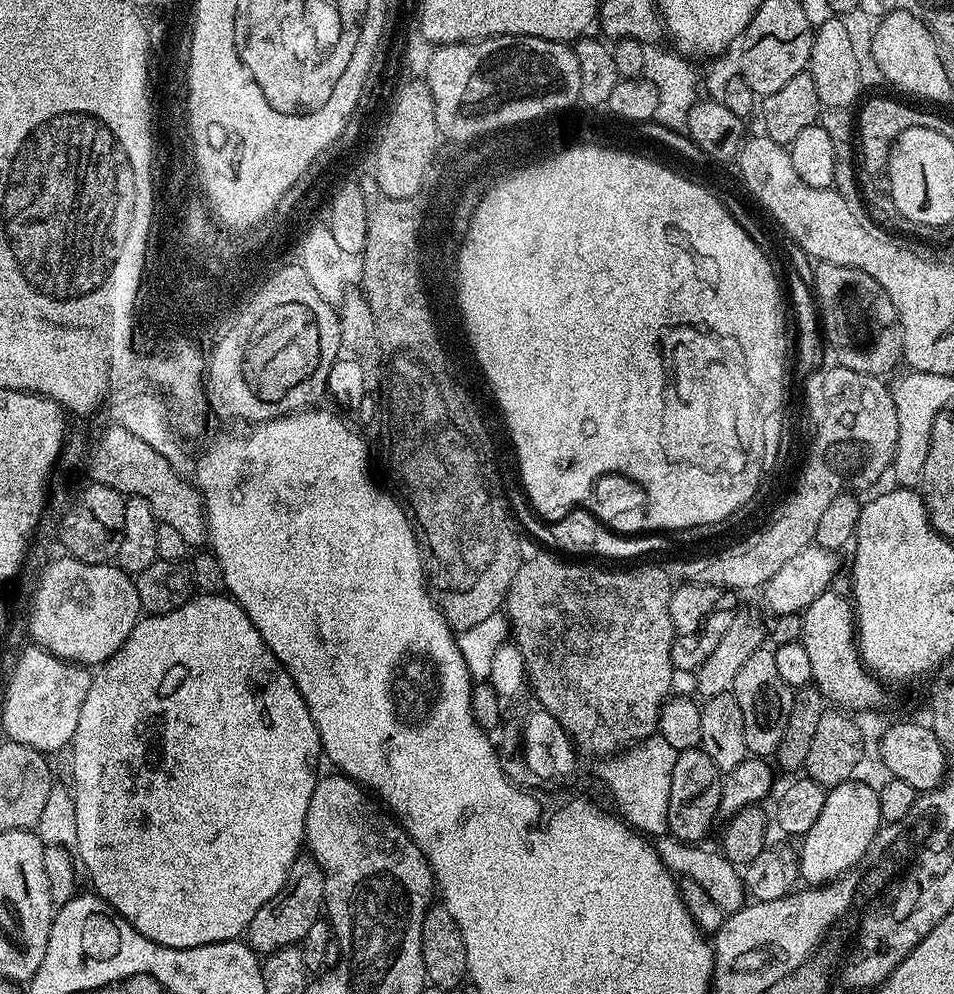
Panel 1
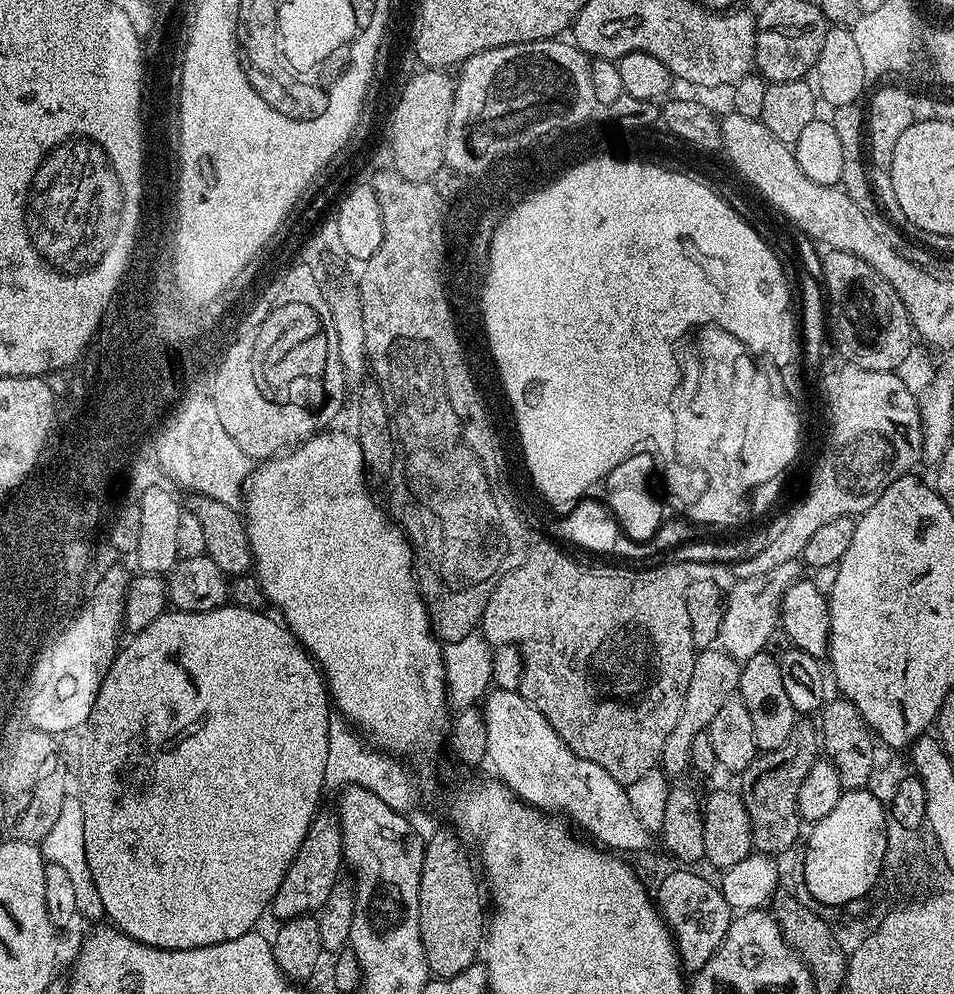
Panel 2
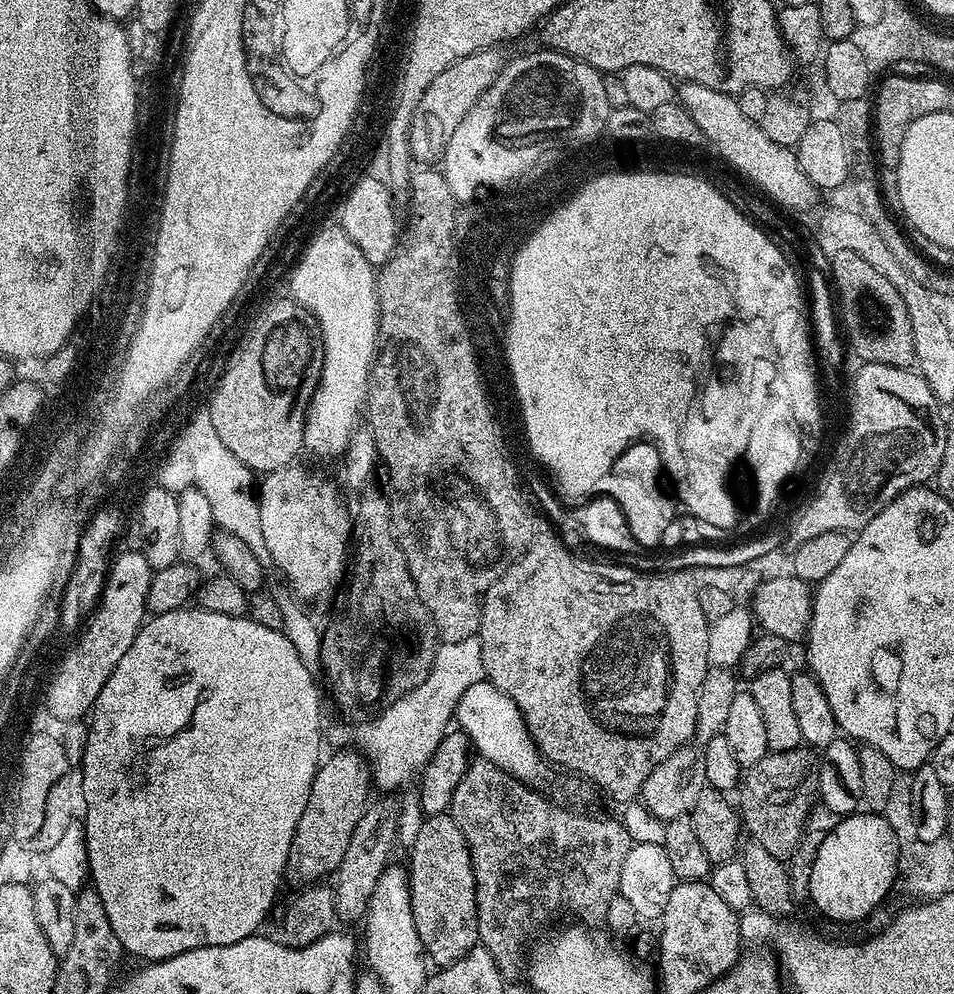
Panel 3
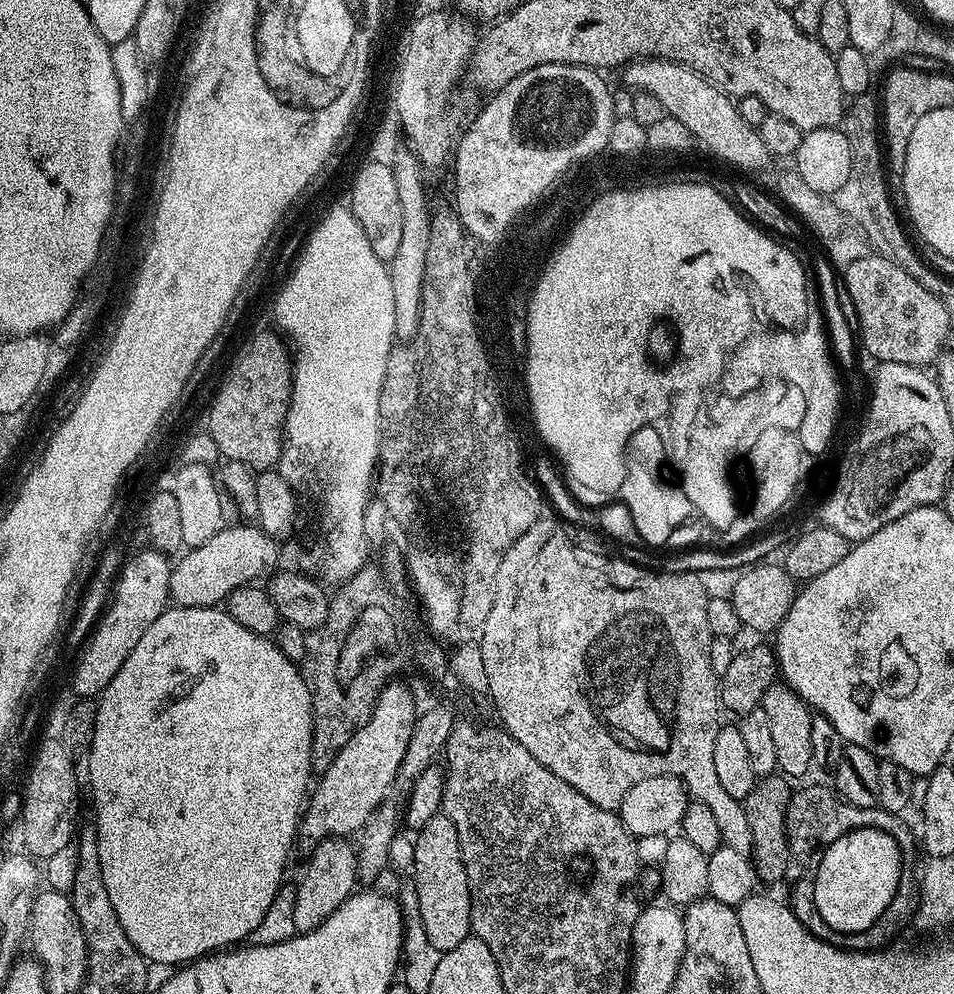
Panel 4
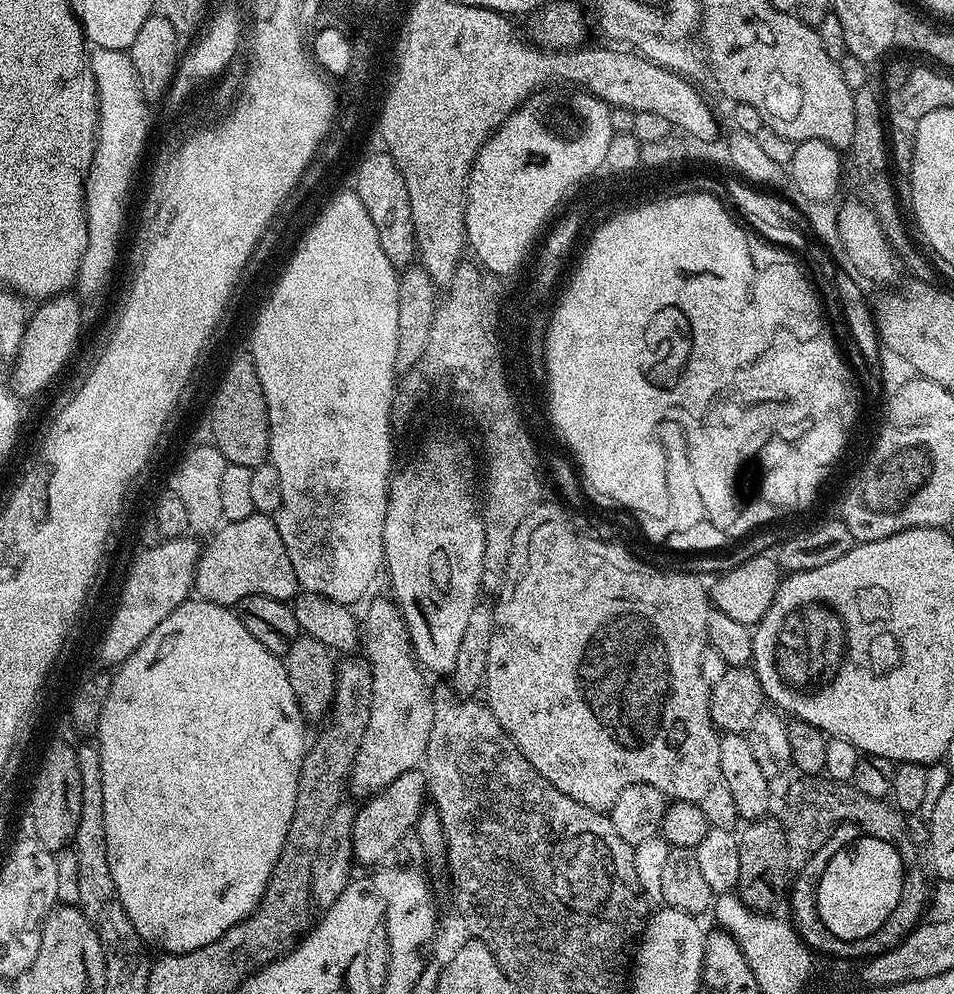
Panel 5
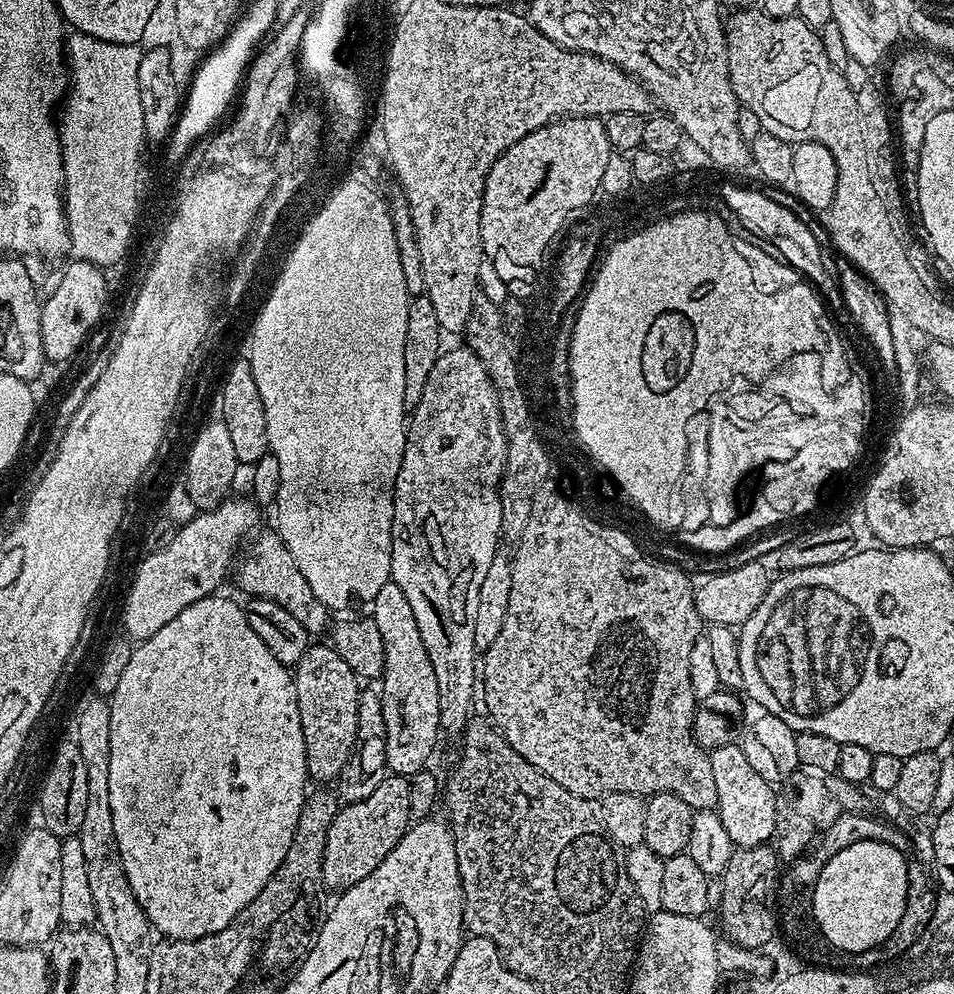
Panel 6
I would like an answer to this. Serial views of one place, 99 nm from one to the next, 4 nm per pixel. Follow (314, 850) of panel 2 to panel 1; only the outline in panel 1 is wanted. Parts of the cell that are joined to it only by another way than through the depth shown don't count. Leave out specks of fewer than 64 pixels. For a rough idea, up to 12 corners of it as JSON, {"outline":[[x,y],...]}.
{"outline":[[297,856],[282,890],[254,914],[258,954],[299,945],[319,921],[322,866]]}

